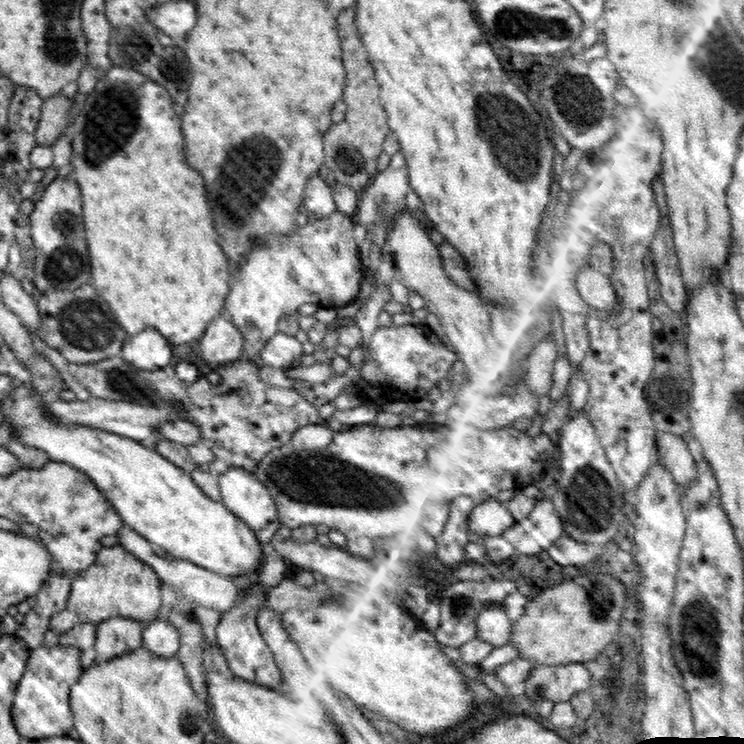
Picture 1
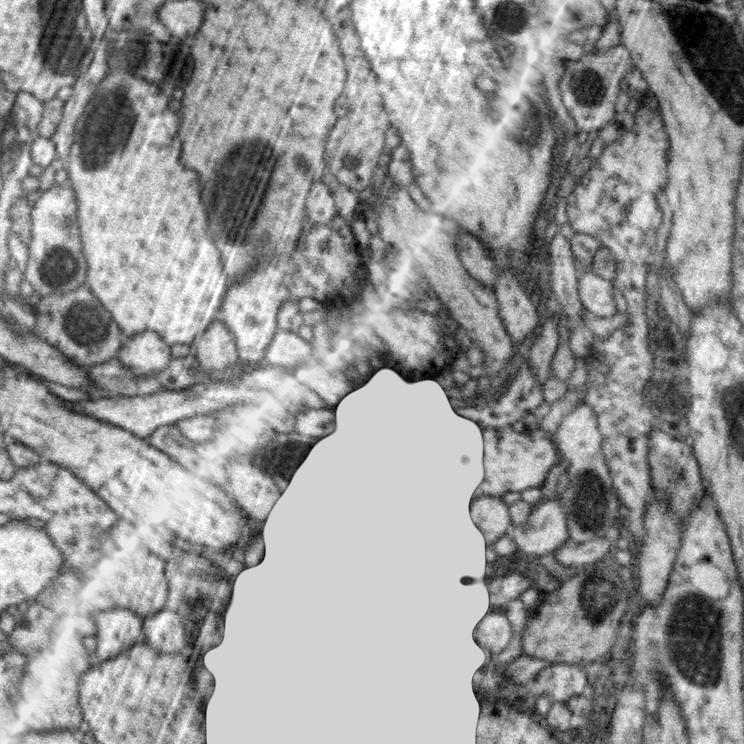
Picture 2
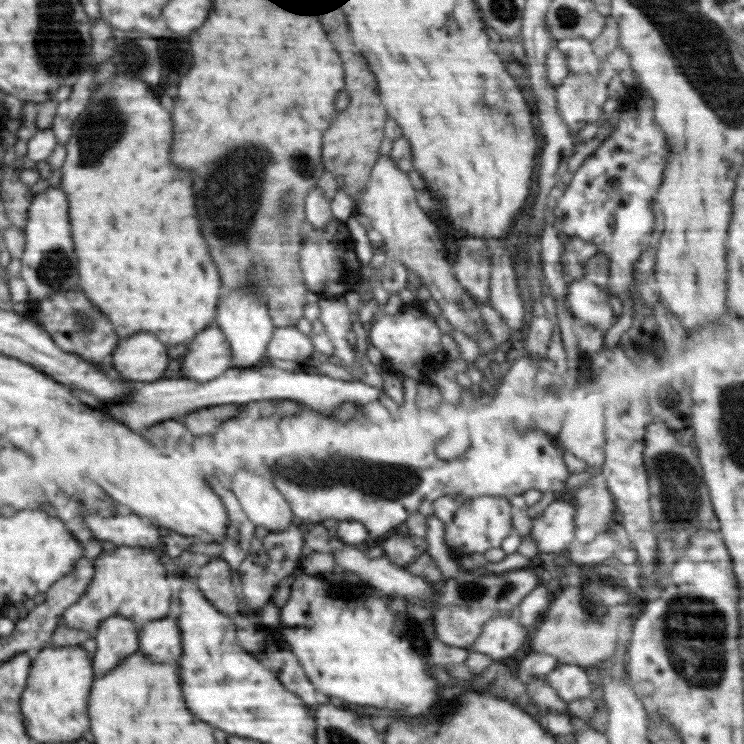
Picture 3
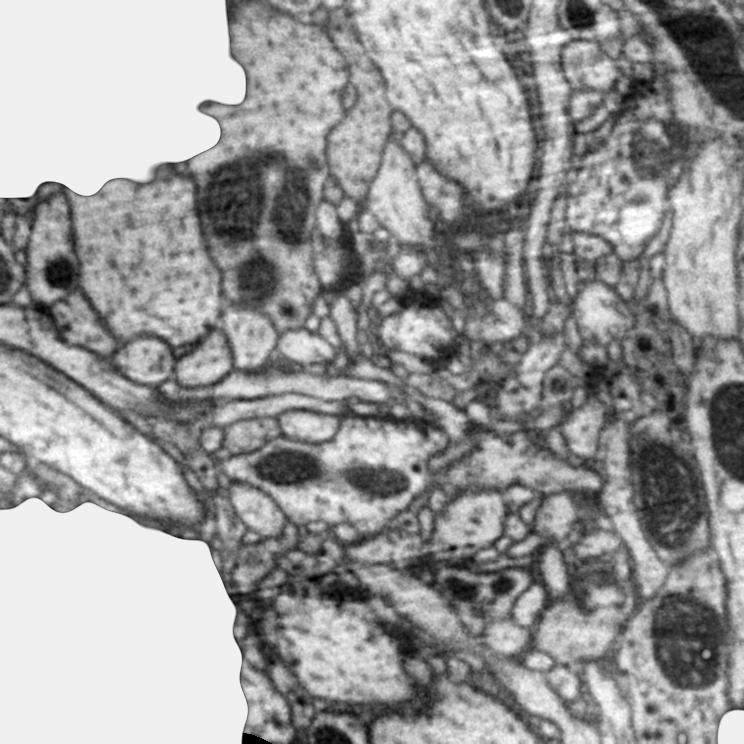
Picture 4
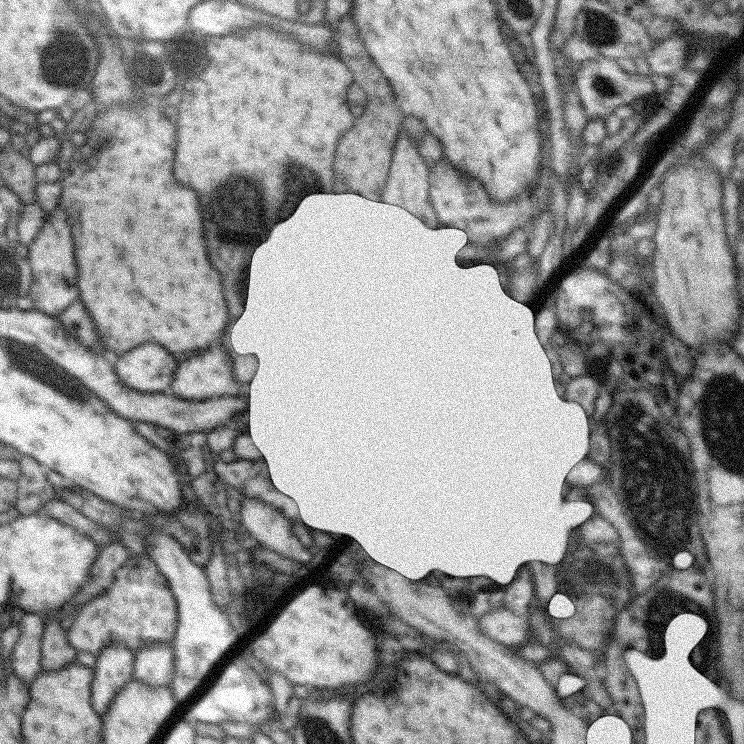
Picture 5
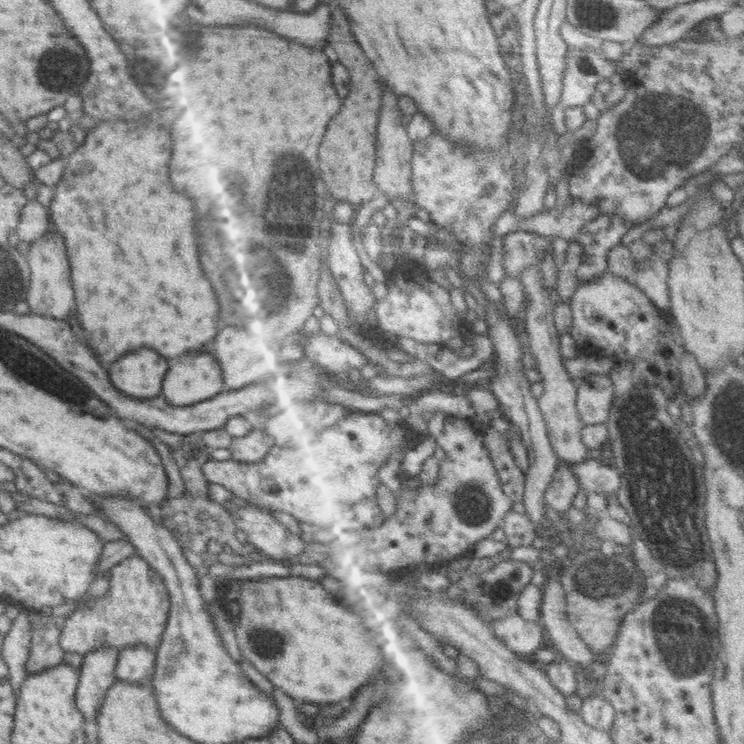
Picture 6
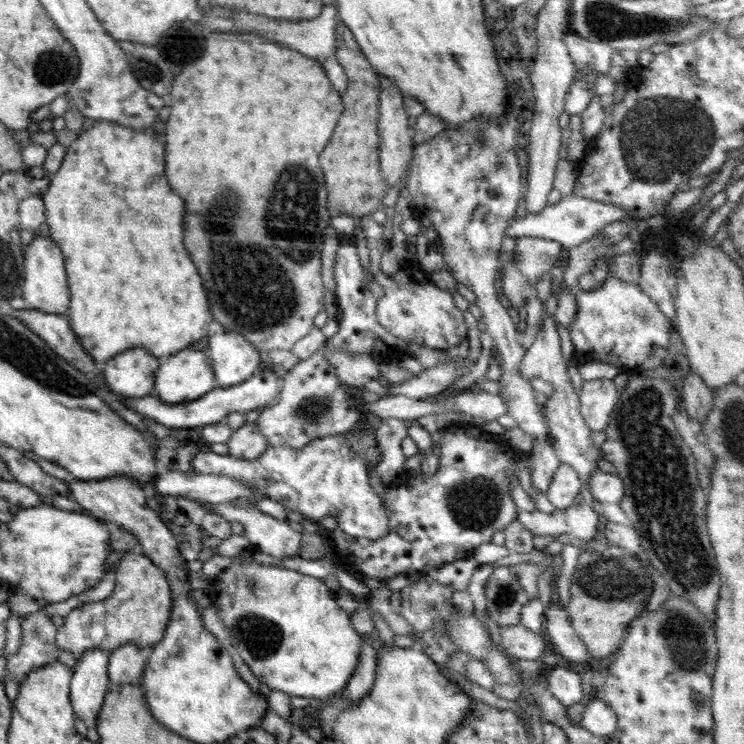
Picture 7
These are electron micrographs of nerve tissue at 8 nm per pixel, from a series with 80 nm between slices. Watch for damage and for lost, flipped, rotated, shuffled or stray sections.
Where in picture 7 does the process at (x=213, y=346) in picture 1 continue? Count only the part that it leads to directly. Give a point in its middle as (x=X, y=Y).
(x=186, y=376)

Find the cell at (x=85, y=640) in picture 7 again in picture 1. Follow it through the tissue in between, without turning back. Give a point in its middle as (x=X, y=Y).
(x=120, y=584)

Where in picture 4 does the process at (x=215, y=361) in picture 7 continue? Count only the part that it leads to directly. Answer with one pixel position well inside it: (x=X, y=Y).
(x=252, y=337)

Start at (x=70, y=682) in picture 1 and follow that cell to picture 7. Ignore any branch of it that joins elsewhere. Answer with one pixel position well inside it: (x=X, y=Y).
(x=44, y=719)

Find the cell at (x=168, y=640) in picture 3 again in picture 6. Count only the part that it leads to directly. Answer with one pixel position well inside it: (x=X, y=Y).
(x=136, y=665)

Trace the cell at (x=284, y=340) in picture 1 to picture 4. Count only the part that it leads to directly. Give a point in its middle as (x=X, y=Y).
(x=300, y=345)

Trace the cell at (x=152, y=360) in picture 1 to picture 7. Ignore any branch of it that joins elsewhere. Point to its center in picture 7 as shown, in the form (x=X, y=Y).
(x=132, y=374)

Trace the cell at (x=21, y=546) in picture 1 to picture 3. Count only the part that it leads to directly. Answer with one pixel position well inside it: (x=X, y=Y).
(x=4, y=560)

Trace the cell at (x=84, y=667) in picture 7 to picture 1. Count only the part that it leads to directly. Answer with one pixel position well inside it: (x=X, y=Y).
(x=117, y=637)

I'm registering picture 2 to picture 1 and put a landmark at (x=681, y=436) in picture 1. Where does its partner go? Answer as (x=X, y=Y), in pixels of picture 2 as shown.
(x=681, y=438)

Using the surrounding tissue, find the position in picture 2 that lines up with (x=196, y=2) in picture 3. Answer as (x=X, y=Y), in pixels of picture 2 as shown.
(x=198, y=6)

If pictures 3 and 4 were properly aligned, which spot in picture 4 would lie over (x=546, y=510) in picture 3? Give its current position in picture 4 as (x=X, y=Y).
(x=540, y=511)

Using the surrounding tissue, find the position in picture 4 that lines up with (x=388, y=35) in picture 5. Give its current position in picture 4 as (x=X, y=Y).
(x=379, y=27)

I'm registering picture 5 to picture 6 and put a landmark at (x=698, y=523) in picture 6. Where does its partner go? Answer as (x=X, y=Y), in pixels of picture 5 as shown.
(x=691, y=522)

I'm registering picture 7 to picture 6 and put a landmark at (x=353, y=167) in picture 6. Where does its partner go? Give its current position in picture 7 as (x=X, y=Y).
(x=355, y=173)

